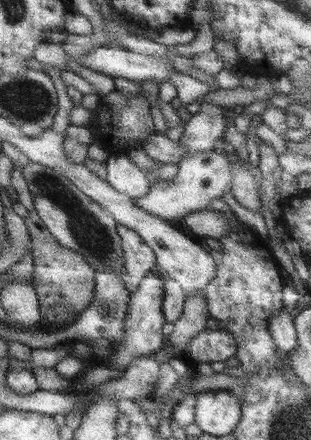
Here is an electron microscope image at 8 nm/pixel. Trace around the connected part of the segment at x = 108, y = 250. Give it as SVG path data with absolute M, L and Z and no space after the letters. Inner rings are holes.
M31 162L24 171L35 195L37 211L60 243L86 256L98 272L123 277L129 290L134 292L135 285L128 273L127 253L116 217L62 171L38 162Z

